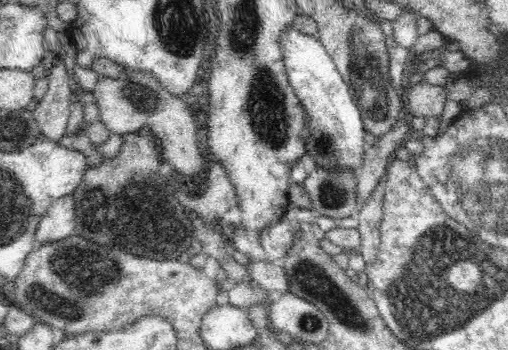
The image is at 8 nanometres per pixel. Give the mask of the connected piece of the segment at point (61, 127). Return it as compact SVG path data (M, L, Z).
M63 59L47 75L48 89L44 97L32 111L34 120L44 137L58 144L66 135L70 110L70 75L64 67Z

